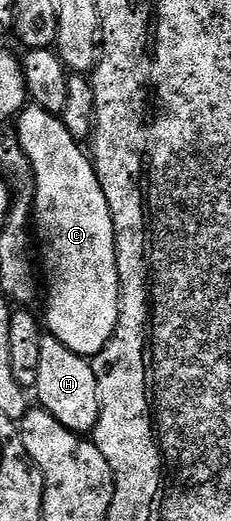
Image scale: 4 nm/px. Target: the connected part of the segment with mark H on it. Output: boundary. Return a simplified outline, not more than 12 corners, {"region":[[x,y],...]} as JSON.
{"region":[[43,335],[37,403],[68,430],[100,418],[94,365]]}

